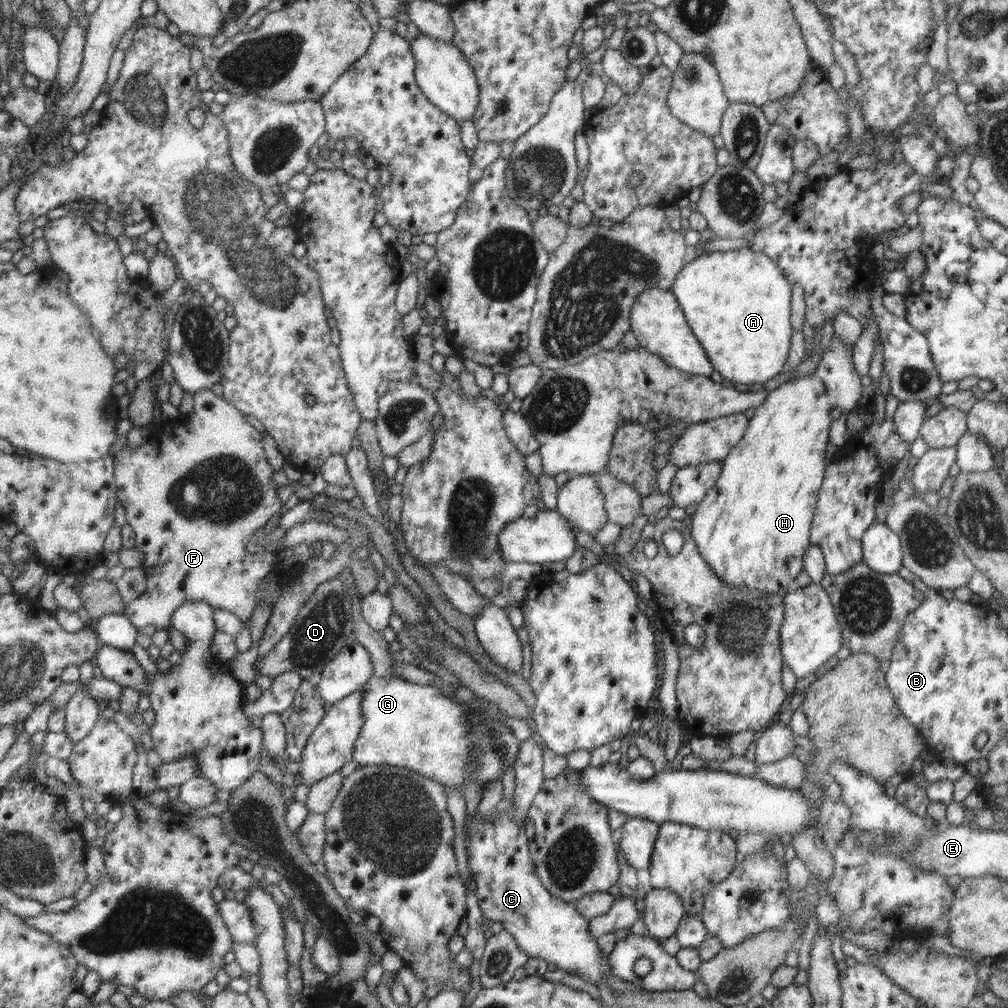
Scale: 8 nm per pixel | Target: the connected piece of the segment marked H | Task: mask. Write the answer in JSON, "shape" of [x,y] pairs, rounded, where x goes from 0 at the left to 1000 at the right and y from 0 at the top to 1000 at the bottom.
{"shape":[[[800,372],[800,374],[790,374],[787,378],[782,378],[774,382],[770,386],[764,388],[758,399],[749,405],[748,413],[743,417],[742,425],[730,440],[722,449],[722,452],[716,458],[716,464],[713,473],[710,475],[710,480],[701,488],[701,491],[692,499],[692,504],[686,511],[687,519],[686,531],[690,539],[692,549],[696,551],[698,557],[702,559],[702,563],[706,564],[706,568],[716,574],[718,578],[722,578],[724,582],[738,582],[738,584],[748,584],[754,588],[779,588],[788,577],[791,571],[797,565],[797,554],[800,545],[805,541],[803,530],[805,518],[810,506],[811,492],[813,488],[813,483],[821,461],[817,457],[819,442],[821,442],[821,429],[823,420],[826,418],[823,413],[823,405],[827,404],[819,392],[819,384],[815,381],[814,375],[809,372]]]}

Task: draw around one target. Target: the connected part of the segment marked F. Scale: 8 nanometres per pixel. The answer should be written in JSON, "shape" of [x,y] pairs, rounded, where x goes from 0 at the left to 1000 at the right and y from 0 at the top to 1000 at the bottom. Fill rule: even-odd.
{"shape":[[[203,385],[191,391],[191,408],[186,412],[185,421],[167,421],[171,423],[171,435],[163,437],[165,442],[161,440],[161,437],[157,437],[157,440],[143,439],[136,444],[123,444],[113,451],[113,472],[114,485],[116,495],[124,504],[124,512],[126,519],[131,523],[134,530],[134,543],[143,551],[143,561],[141,565],[145,569],[146,583],[144,587],[137,593],[131,595],[125,600],[124,611],[129,618],[137,624],[145,621],[154,621],[156,625],[168,626],[171,621],[171,611],[173,606],[183,599],[183,595],[199,596],[206,599],[211,605],[228,606],[234,610],[240,617],[248,613],[254,604],[256,594],[256,579],[261,576],[262,572],[271,566],[271,562],[277,558],[275,550],[266,548],[246,548],[242,541],[253,526],[260,525],[266,516],[274,512],[282,506],[279,496],[276,494],[275,481],[270,475],[271,465],[266,459],[266,454],[262,448],[260,440],[261,431],[254,425],[251,425],[244,417],[241,409],[238,409],[233,403],[230,403],[221,393],[212,391],[208,385]]]}

